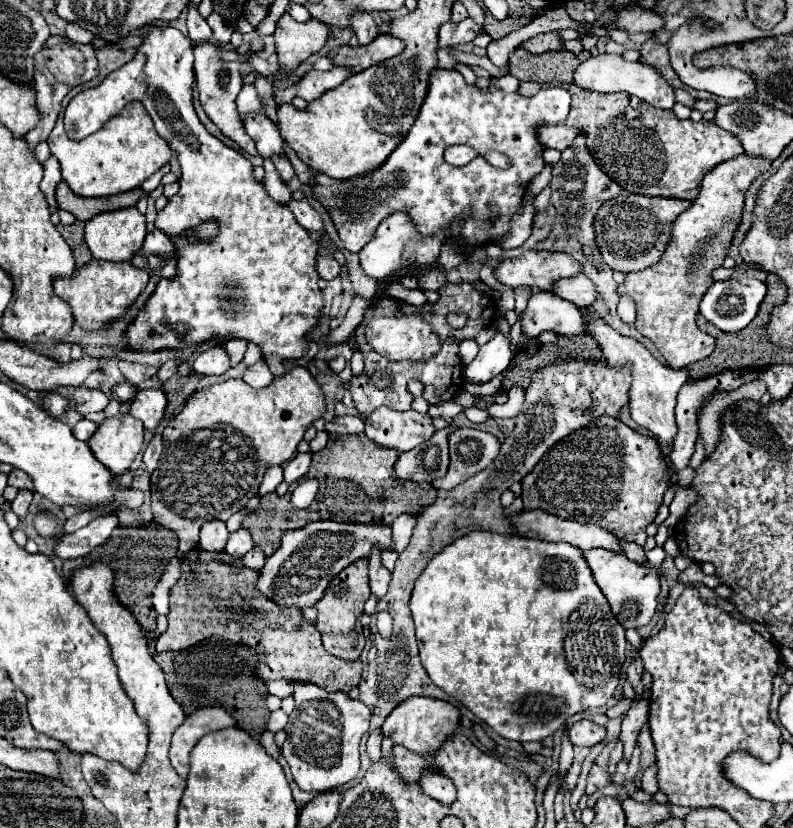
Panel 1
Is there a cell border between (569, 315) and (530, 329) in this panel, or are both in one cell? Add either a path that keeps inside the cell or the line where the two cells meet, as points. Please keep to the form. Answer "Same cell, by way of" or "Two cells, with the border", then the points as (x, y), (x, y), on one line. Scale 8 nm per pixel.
Same cell, by way of (540, 326)

